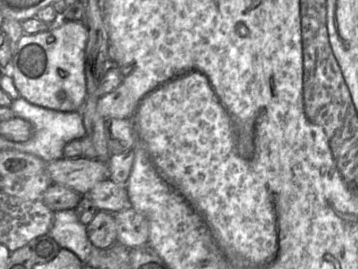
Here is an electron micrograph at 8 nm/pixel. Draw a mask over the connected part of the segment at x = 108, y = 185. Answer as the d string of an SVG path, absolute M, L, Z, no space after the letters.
M110 179L97 183L82 197L87 197L97 210L113 214L132 207L125 184L117 184Z

